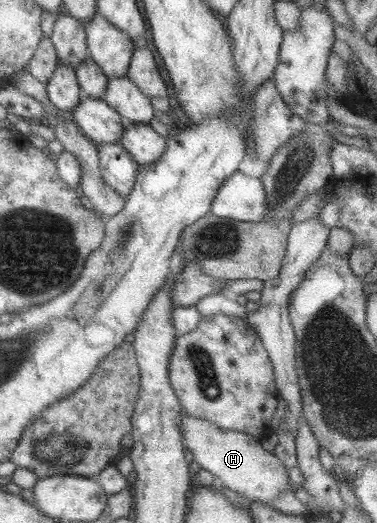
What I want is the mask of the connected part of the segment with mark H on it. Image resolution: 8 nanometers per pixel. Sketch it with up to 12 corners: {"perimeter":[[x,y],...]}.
{"perimeter":[[182,415],[192,462],[272,505],[290,472],[261,439]]}

